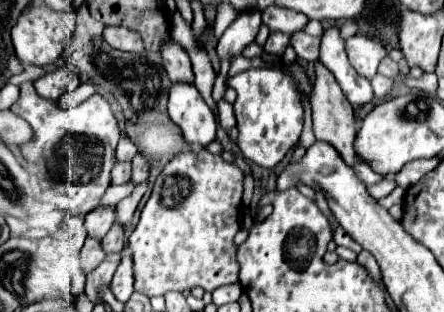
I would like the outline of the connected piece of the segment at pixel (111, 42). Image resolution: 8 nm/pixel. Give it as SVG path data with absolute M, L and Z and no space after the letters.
M105 27L103 39L107 41L109 47L115 47L119 51L143 53L143 41L141 41L139 33L127 29L127 27Z

